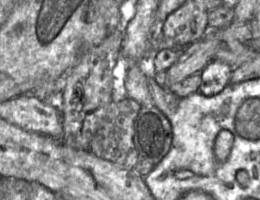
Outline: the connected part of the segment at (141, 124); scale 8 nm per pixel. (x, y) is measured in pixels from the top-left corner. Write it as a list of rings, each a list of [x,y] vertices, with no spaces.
[[[156,106],[142,107],[134,121],[133,141],[141,157],[152,161],[155,166],[169,152],[172,145],[172,126],[169,119]]]

